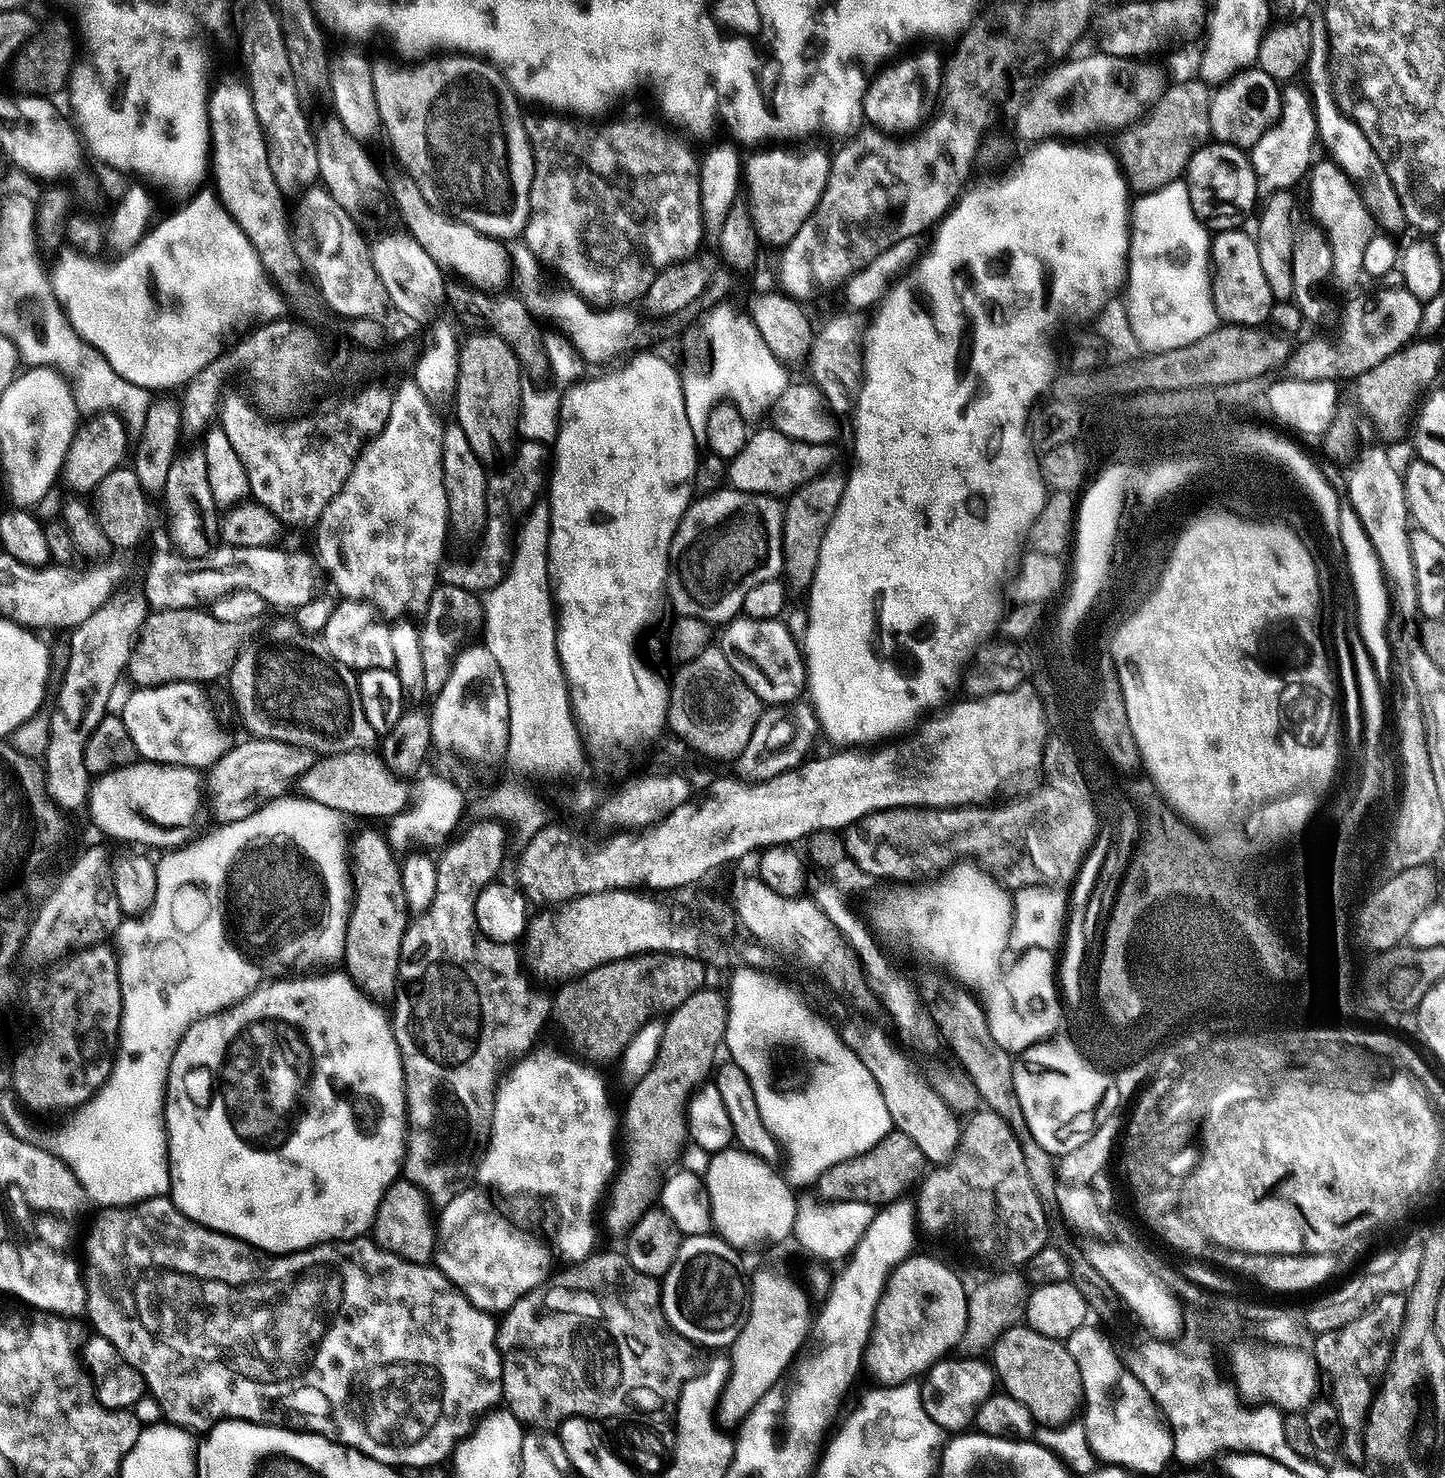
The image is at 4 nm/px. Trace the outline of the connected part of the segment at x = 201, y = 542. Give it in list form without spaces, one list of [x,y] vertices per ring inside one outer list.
[[[201,449],[179,453],[166,477],[162,491],[164,508],[168,511],[168,536],[172,539],[171,547],[181,556],[205,556],[214,547],[214,537],[218,532],[218,509],[214,502],[214,494],[210,492],[207,481],[205,454]]]

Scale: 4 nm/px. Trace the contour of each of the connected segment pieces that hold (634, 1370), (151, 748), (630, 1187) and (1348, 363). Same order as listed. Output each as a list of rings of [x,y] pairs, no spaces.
[[[616,1250],[616,1252],[597,1251],[588,1256],[583,1263],[569,1267],[567,1270],[569,1272],[557,1284],[549,1283],[543,1289],[544,1297],[540,1300],[540,1309],[537,1312],[537,1293],[528,1292],[522,1298],[518,1298],[518,1302],[514,1302],[514,1306],[510,1306],[507,1312],[499,1317],[496,1345],[500,1351],[500,1365],[502,1366],[502,1386],[504,1387],[502,1400],[507,1411],[511,1412],[521,1425],[531,1426],[536,1430],[552,1430],[571,1416],[601,1418],[600,1416],[628,1416],[631,1412],[641,1412],[642,1415],[648,1416],[651,1412],[666,1407],[667,1404],[668,1407],[675,1405],[676,1399],[680,1397],[681,1386],[697,1375],[696,1352],[698,1353],[698,1348],[697,1345],[682,1338],[673,1330],[672,1325],[664,1316],[664,1312],[660,1309],[660,1280],[655,1276],[647,1276],[634,1270],[628,1257],[620,1250]]]
[[[174,682],[173,684],[154,684],[150,688],[137,687],[124,700],[124,709],[118,712],[120,720],[126,726],[136,747],[136,755],[141,761],[153,764],[177,764],[197,770],[207,770],[212,763],[228,751],[230,741],[216,721],[216,712],[207,700],[206,693],[201,692],[199,683]]]
[[[711,986],[699,988],[682,1006],[667,1013],[658,1058],[644,1077],[631,1085],[624,1112],[622,1108],[622,1163],[606,1193],[603,1227],[605,1224],[612,1232],[627,1233],[641,1214],[653,1207],[671,1164],[679,1158],[684,1143],[689,1143],[688,1098],[713,1075],[716,1051],[721,1051],[727,1025],[725,993],[715,992]]]
[[[1403,286],[1397,288],[1384,288],[1373,296],[1360,296],[1352,300],[1344,308],[1344,314],[1340,318],[1340,333],[1334,340],[1308,340],[1301,348],[1297,347],[1288,357],[1286,372],[1293,380],[1334,380],[1339,381],[1340,376],[1357,378],[1374,366],[1382,362],[1382,358],[1390,358],[1398,350],[1417,339],[1422,322],[1423,303],[1420,303],[1414,294],[1407,291]]]

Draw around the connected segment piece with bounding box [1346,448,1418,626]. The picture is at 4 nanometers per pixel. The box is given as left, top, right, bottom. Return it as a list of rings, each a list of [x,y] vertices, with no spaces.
[[[1366,448],[1356,461],[1351,461],[1352,469],[1347,469],[1348,494],[1347,500],[1354,506],[1354,514],[1358,514],[1358,518],[1362,522],[1362,528],[1366,530],[1366,536],[1370,538],[1370,544],[1374,546],[1374,552],[1378,554],[1378,562],[1382,566],[1382,574],[1384,580],[1388,584],[1388,599],[1390,601],[1390,612],[1399,623],[1404,626],[1409,623],[1411,614],[1407,610],[1407,601],[1404,596],[1409,599],[1416,599],[1418,590],[1418,578],[1414,574],[1414,558],[1410,550],[1410,517],[1408,515],[1408,499],[1406,498],[1406,490],[1404,489],[1404,477],[1401,469],[1392,465],[1392,460],[1388,457],[1388,452],[1384,448]]]

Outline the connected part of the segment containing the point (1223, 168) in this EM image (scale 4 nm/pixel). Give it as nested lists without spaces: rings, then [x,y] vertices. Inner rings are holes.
[[[1209,142],[1198,148],[1188,163],[1186,183],[1190,194],[1190,206],[1194,206],[1194,214],[1205,226],[1216,232],[1240,228],[1244,215],[1252,207],[1255,209],[1258,204],[1256,175],[1252,169],[1249,153],[1232,144]]]

